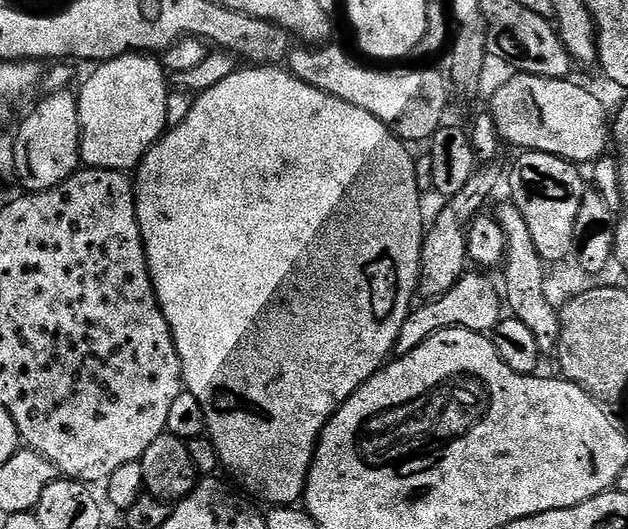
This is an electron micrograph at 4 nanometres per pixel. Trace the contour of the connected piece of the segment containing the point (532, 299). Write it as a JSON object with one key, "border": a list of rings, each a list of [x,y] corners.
{"border":[[[505,201],[500,208],[495,208],[494,214],[496,220],[502,225],[502,233],[506,233],[506,253],[504,254],[504,262],[502,264],[502,272],[504,271],[502,295],[506,300],[507,310],[509,307],[512,310],[509,312],[511,312],[515,319],[529,326],[530,333],[534,333],[534,341],[538,341],[538,349],[540,350],[541,356],[551,356],[556,350],[556,342],[560,339],[560,313],[558,307],[547,299],[547,293],[545,291],[546,277],[544,277],[546,260],[534,245],[534,237],[530,237],[530,229],[526,225],[526,217],[522,217],[522,213],[516,208],[515,203]]]}

